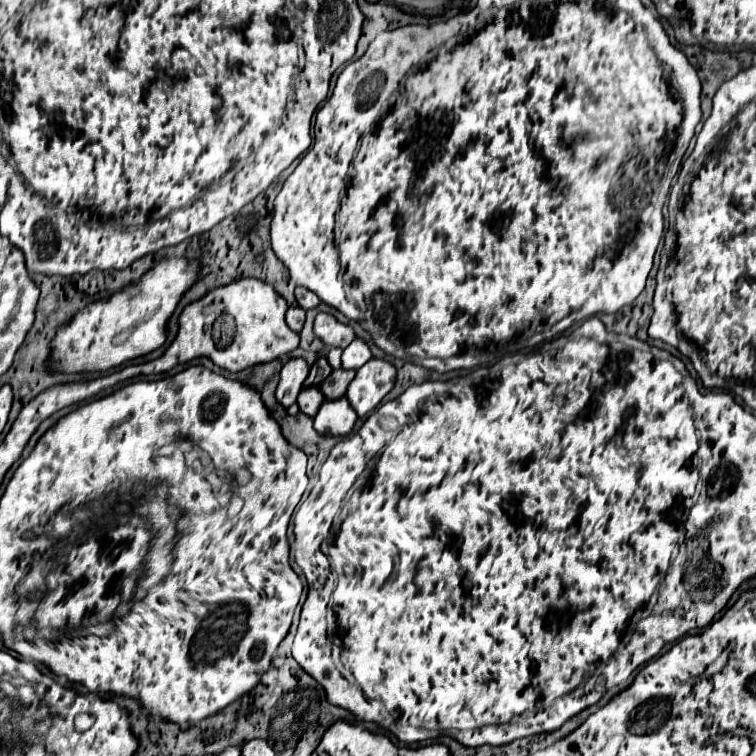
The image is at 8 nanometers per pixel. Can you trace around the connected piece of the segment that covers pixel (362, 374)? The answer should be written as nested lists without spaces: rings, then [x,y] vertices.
[[[384,359],[366,361],[352,379],[346,397],[358,417],[366,417],[390,393],[396,381],[396,367]]]

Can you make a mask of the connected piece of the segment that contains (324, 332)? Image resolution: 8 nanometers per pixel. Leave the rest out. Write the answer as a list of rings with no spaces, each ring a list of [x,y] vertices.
[[[318,313],[314,321],[314,333],[324,341],[324,345],[340,347],[340,349],[346,349],[356,337],[352,327],[342,325],[340,321],[336,321],[334,315],[328,313]]]

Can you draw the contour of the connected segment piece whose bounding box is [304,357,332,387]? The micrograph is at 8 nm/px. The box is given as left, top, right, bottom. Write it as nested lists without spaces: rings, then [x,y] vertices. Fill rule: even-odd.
[[[318,357],[316,363],[310,367],[310,375],[304,381],[304,387],[312,387],[312,385],[320,385],[328,375],[330,375],[332,367],[326,361],[326,357]]]

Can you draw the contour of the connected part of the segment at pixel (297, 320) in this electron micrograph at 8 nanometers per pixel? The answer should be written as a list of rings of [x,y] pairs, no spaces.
[[[290,307],[288,313],[286,313],[286,323],[292,331],[300,333],[302,331],[302,325],[304,325],[304,309],[300,307]]]

